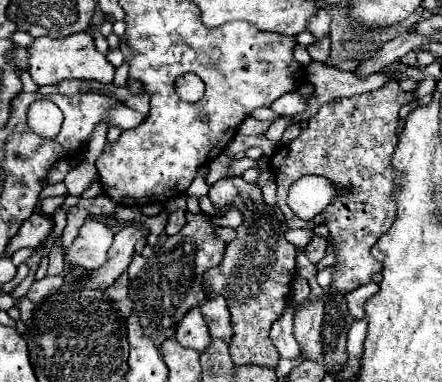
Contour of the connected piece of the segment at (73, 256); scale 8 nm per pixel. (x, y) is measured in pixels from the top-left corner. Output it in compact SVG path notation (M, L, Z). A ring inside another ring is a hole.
M85 220L79 230L77 240L67 250L65 258L73 266L83 266L87 270L101 268L109 258L109 248L113 242L113 230L99 220Z

